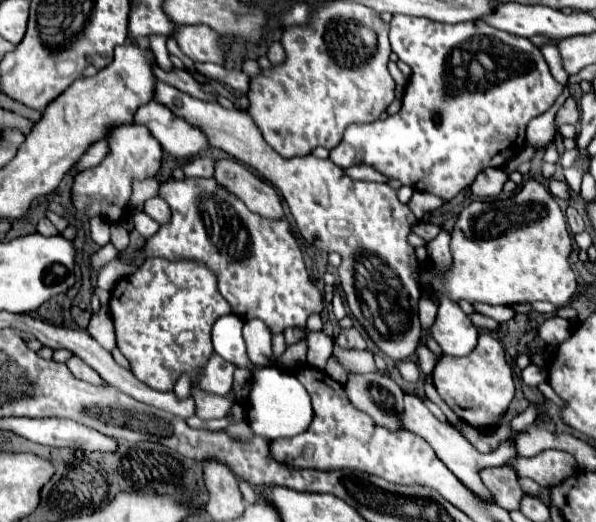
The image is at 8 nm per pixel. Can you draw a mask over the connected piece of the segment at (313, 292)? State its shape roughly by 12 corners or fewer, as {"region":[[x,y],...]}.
{"region":[[214,179],[160,187],[172,221],[146,257],[206,263],[240,319],[302,325],[324,370],[334,338],[307,329],[324,299],[282,219]]}

